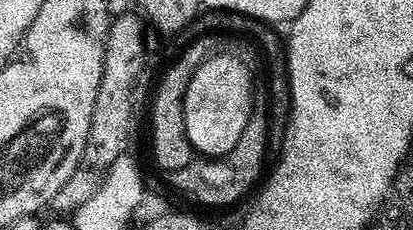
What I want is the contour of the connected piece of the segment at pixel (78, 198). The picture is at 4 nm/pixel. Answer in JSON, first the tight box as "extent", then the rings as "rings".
{"extent":[50,16,144,214],"rings":[[[120,16],[108,25],[108,41],[104,47],[104,77],[100,80],[100,89],[92,111],[92,125],[88,131],[88,141],[80,159],[80,165],[66,178],[62,190],[54,194],[50,205],[56,214],[72,214],[100,189],[104,175],[112,168],[119,156],[125,155],[128,135],[132,132],[132,83],[141,75],[139,56],[144,52],[144,36],[140,26],[132,16]]]}

